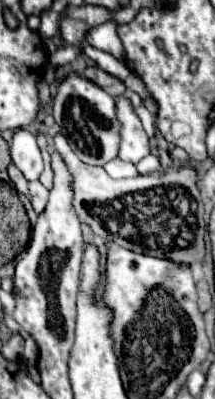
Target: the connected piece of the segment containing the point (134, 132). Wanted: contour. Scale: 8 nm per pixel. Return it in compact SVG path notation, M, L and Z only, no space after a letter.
M126 97L116 99L118 107L118 121L122 123L122 145L118 157L122 161L138 163L142 157L150 155L150 139L142 129L140 119L132 111L132 103Z

